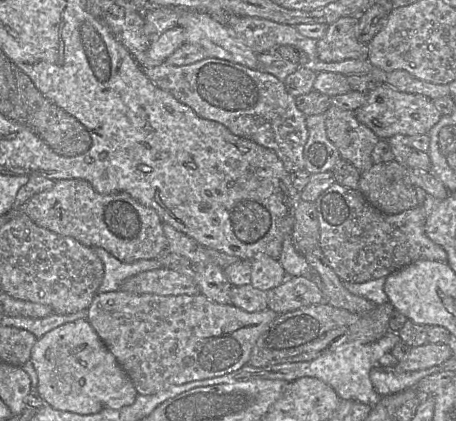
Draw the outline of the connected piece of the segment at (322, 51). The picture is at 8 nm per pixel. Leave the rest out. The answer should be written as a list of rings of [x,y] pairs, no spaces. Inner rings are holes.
[[[349,16],[330,24],[326,35],[317,41],[317,58],[323,62],[367,60],[368,44],[357,39],[358,22],[358,17]]]

